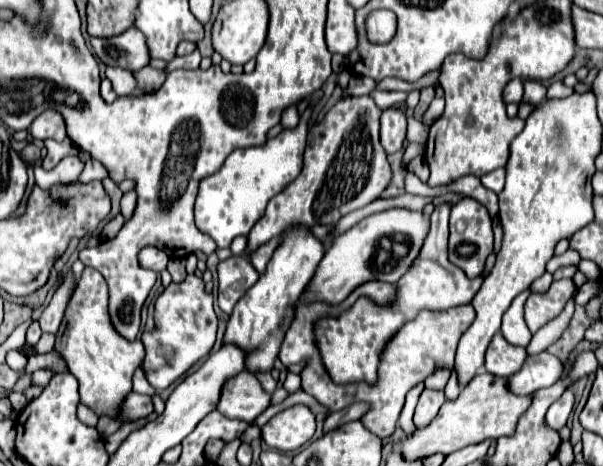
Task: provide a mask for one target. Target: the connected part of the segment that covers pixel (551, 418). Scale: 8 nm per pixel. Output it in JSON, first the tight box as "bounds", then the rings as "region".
{"bounds":[545,391,575,431],"region":[[[565,391],[565,393],[549,407],[549,411],[547,411],[547,415],[545,415],[545,421],[547,421],[547,425],[549,425],[551,429],[559,431],[561,427],[565,427],[567,417],[569,417],[569,413],[571,413],[571,409],[573,409],[573,401],[575,401],[573,393],[571,393],[571,391]]]}

